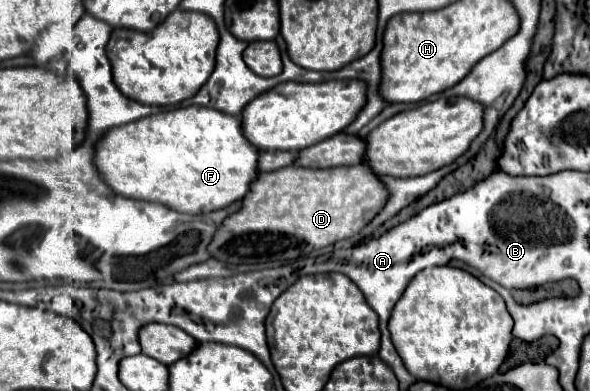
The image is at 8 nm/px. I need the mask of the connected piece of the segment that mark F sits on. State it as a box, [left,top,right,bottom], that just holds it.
[93,105,257,215]

